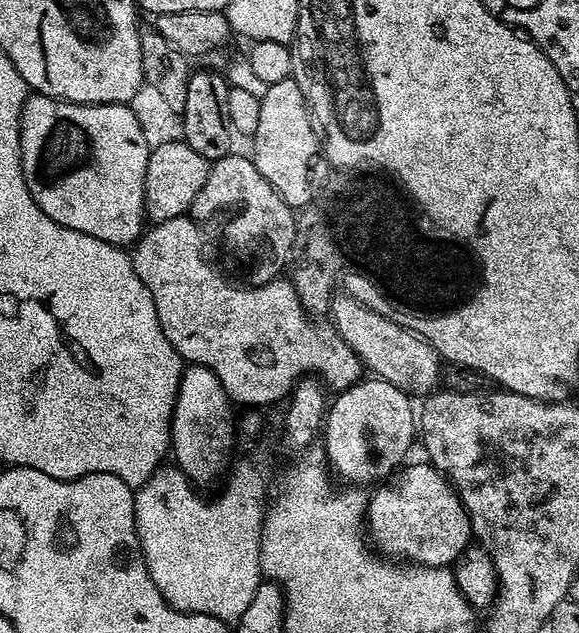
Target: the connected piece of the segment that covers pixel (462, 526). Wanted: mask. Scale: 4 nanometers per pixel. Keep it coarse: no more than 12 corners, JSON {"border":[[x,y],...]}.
{"border":[[428,461],[372,491],[367,530],[394,555],[452,567],[469,516]]}

